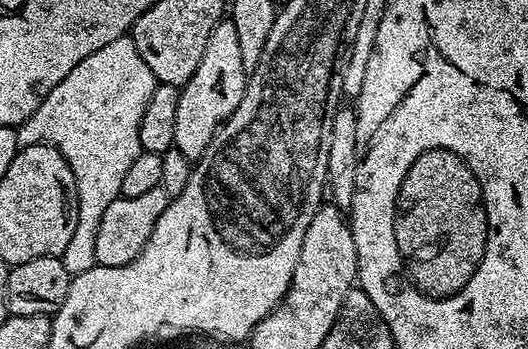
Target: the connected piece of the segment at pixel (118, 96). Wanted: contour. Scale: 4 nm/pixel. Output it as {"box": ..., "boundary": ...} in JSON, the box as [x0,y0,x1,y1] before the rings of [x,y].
{"box":[16,36,158,276],"boundary":[[[132,36],[111,40],[99,52],[91,52],[87,60],[79,60],[47,92],[43,104],[16,127],[18,147],[55,147],[75,176],[79,216],[71,244],[59,256],[71,276],[97,265],[95,232],[99,232],[99,220],[103,220],[103,212],[107,212],[111,200],[121,197],[125,173],[135,156],[143,152],[139,144],[139,120],[143,120],[143,112],[147,112],[147,103],[158,84],[151,68],[143,64],[143,56],[139,56]]]}

